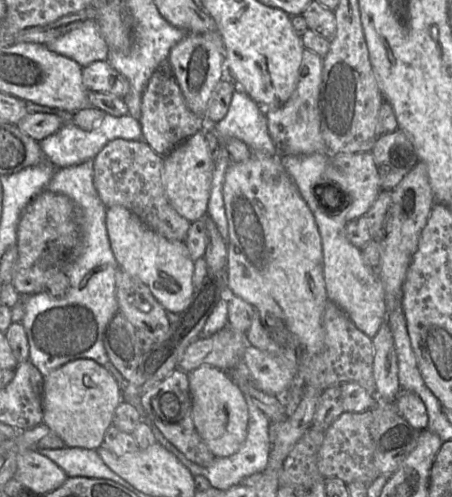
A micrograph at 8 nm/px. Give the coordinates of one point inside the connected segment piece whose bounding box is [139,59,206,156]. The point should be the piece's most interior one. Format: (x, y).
(166, 121)

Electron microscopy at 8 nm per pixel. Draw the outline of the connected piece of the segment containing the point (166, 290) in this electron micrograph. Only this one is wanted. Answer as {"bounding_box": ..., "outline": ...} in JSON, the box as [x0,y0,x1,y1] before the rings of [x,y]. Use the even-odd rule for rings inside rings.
{"bounding_box":[106,206,195,313],"outline":[[[123,206],[106,209],[106,228],[112,252],[119,266],[145,284],[166,311],[182,313],[188,307],[195,291],[194,261],[185,242],[166,239]]]}

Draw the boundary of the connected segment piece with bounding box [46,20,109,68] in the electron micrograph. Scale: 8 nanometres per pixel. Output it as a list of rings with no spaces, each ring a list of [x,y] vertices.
[[[95,20],[84,21],[46,46],[52,52],[74,60],[82,68],[96,61],[107,61],[109,51]]]

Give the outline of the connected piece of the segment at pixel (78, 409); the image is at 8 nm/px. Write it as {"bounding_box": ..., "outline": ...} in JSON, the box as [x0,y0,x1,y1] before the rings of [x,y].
{"bounding_box":[43,359,121,450],"outline":[[[77,359],[44,377],[43,423],[65,446],[96,450],[103,445],[104,434],[112,425],[114,412],[121,401],[120,387],[108,369],[92,359]]]}

